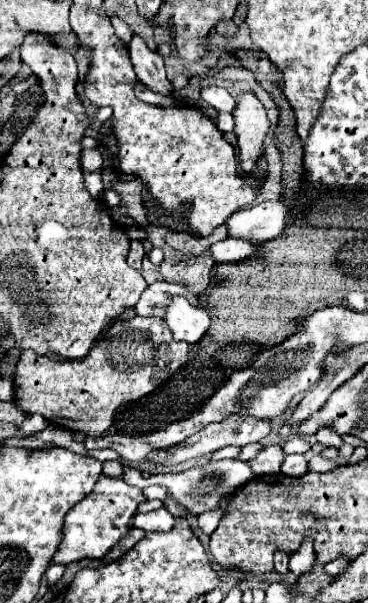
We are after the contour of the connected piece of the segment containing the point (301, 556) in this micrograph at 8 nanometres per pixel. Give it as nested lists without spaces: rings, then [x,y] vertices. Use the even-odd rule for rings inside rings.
[[[306,537],[306,539],[300,543],[300,549],[290,555],[290,571],[292,571],[296,577],[300,577],[300,575],[304,575],[306,571],[312,569],[314,559],[316,559],[316,555],[314,555],[314,547],[312,547],[312,539]]]

